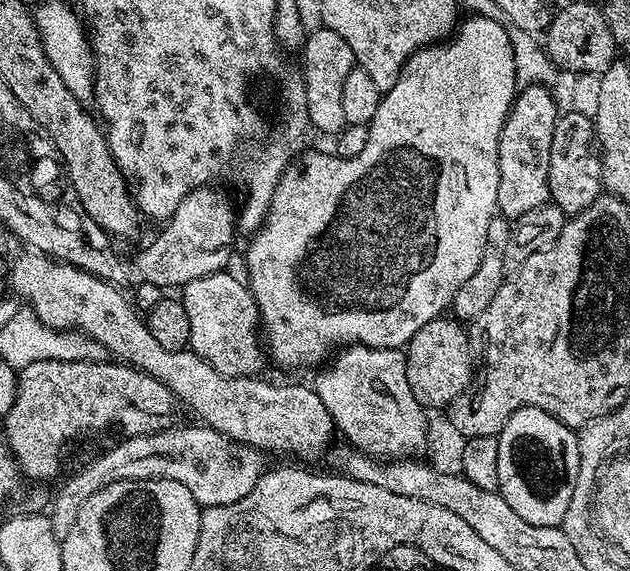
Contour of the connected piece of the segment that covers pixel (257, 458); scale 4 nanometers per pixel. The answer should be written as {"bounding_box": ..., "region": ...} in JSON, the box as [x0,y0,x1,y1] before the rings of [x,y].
{"bounding_box":[50,425,266,539],"region":[[[173,425],[167,430],[159,430],[157,434],[134,434],[125,437],[124,442],[117,444],[113,450],[92,458],[77,474],[68,478],[68,483],[54,494],[56,511],[50,514],[53,530],[59,539],[64,539],[74,528],[74,520],[78,520],[78,512],[82,512],[82,504],[86,500],[97,497],[104,487],[112,482],[137,482],[147,478],[165,478],[178,480],[190,488],[190,496],[201,508],[234,504],[242,500],[258,484],[266,469],[265,455],[228,438],[221,430],[210,426]]]}

